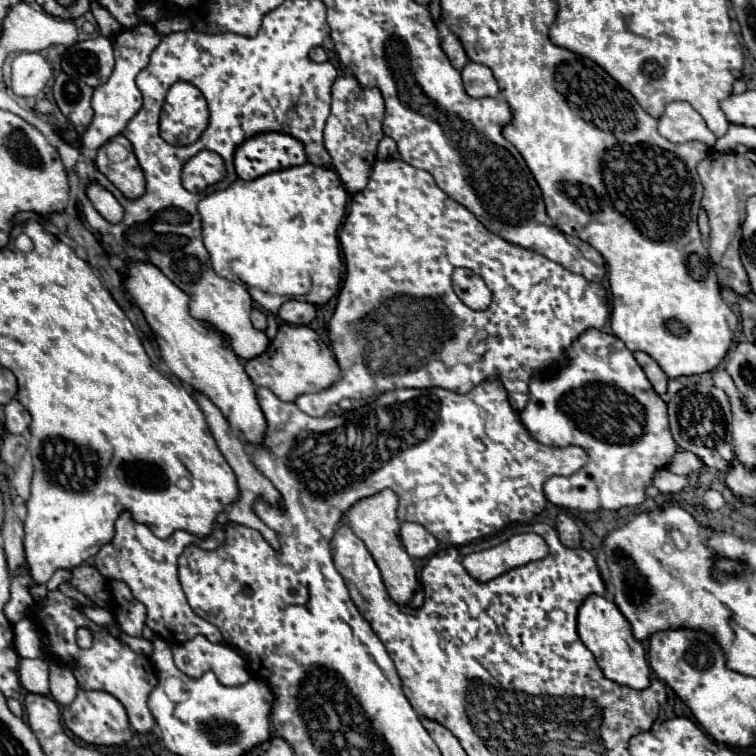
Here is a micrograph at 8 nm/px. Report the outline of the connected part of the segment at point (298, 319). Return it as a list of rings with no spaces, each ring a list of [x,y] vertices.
[[[286,301],[280,311],[278,317],[284,323],[290,325],[308,325],[314,317],[316,317],[316,307],[310,303],[300,303],[300,301]]]

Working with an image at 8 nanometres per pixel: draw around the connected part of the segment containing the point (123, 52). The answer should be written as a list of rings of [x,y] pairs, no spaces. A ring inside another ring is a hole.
[[[144,21],[138,23],[136,27],[122,29],[122,33],[118,33],[112,39],[116,67],[114,67],[110,79],[106,83],[102,83],[102,97],[100,97],[100,93],[94,95],[94,119],[92,119],[90,127],[84,129],[80,135],[82,147],[98,149],[106,141],[110,141],[112,137],[122,133],[126,123],[138,113],[138,109],[142,107],[142,93],[138,91],[134,77],[138,75],[138,71],[142,71],[148,65],[150,53],[158,47],[158,43],[160,43],[160,33],[154,29],[152,23],[144,23]]]

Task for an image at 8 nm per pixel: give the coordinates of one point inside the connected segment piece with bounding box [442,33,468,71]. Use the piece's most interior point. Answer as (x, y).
(451, 46)

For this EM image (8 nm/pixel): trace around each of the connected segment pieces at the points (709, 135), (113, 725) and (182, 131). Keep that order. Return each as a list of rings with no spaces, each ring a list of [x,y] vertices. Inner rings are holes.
[[[672,101],[666,105],[664,115],[658,119],[658,131],[672,143],[700,141],[713,148],[717,140],[702,115],[686,101]]]
[[[80,689],[76,699],[62,709],[62,717],[66,727],[90,745],[122,745],[132,737],[128,715],[124,705],[104,691],[84,691]]]
[[[178,81],[170,87],[162,115],[160,135],[170,145],[194,143],[208,125],[208,105],[198,87]]]

